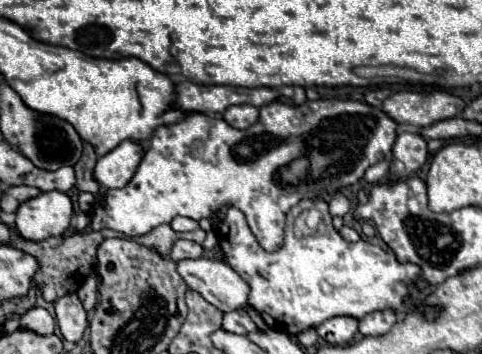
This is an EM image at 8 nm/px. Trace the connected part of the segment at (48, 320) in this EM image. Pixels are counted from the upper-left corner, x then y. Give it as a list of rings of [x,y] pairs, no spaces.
[[[33,307],[21,317],[21,325],[29,327],[31,331],[37,331],[39,335],[49,335],[55,333],[55,317],[43,309],[43,307]]]

